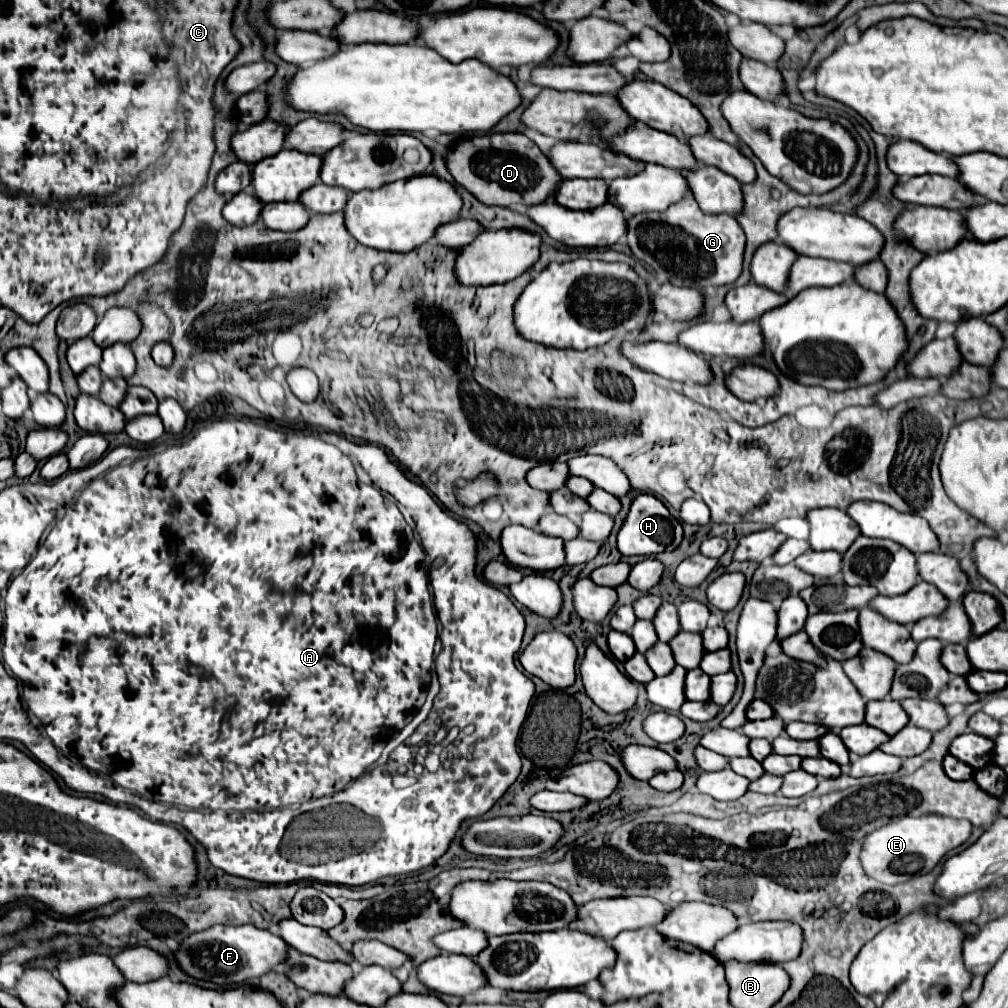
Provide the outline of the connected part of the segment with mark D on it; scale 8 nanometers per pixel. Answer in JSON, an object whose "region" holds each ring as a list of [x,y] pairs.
{"region":[[[492,132],[462,138],[446,156],[448,172],[454,180],[488,206],[532,206],[546,202],[556,192],[562,178],[552,168],[542,150],[520,132]]]}

